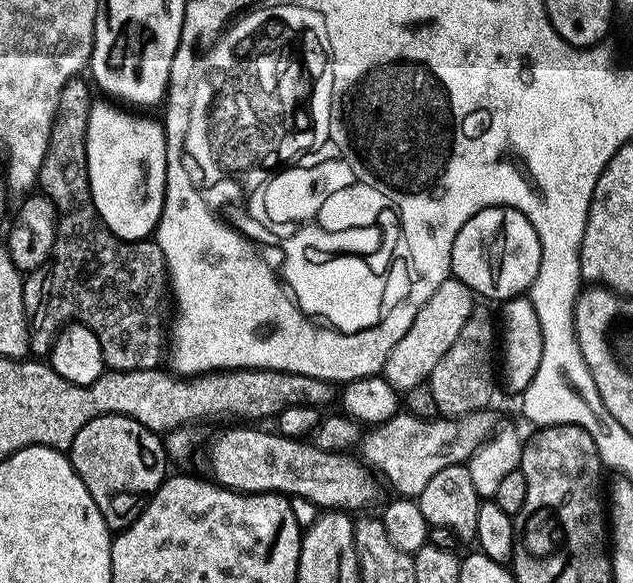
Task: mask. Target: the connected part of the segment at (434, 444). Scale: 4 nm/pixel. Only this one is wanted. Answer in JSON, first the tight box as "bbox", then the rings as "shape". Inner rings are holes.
{"bbox":[358,409,496,498],"shape":[[[484,409],[484,410],[477,410],[476,413],[470,413],[462,415],[460,418],[447,418],[445,416],[438,416],[434,419],[426,419],[426,418],[418,418],[413,416],[407,412],[399,412],[391,417],[388,421],[382,422],[381,425],[373,427],[369,429],[361,438],[361,441],[358,446],[358,451],[360,450],[361,454],[360,458],[361,461],[369,468],[372,469],[375,473],[380,474],[382,472],[383,476],[386,478],[387,482],[397,491],[395,492],[397,495],[400,495],[404,498],[416,498],[420,492],[424,490],[425,485],[428,484],[428,480],[432,477],[436,476],[438,472],[440,472],[443,468],[448,468],[452,466],[459,466],[467,463],[468,460],[472,457],[473,453],[475,452],[476,448],[482,442],[485,442],[490,434],[493,433],[493,430],[496,426],[496,421],[494,422],[494,416],[491,413],[491,409]]]}

